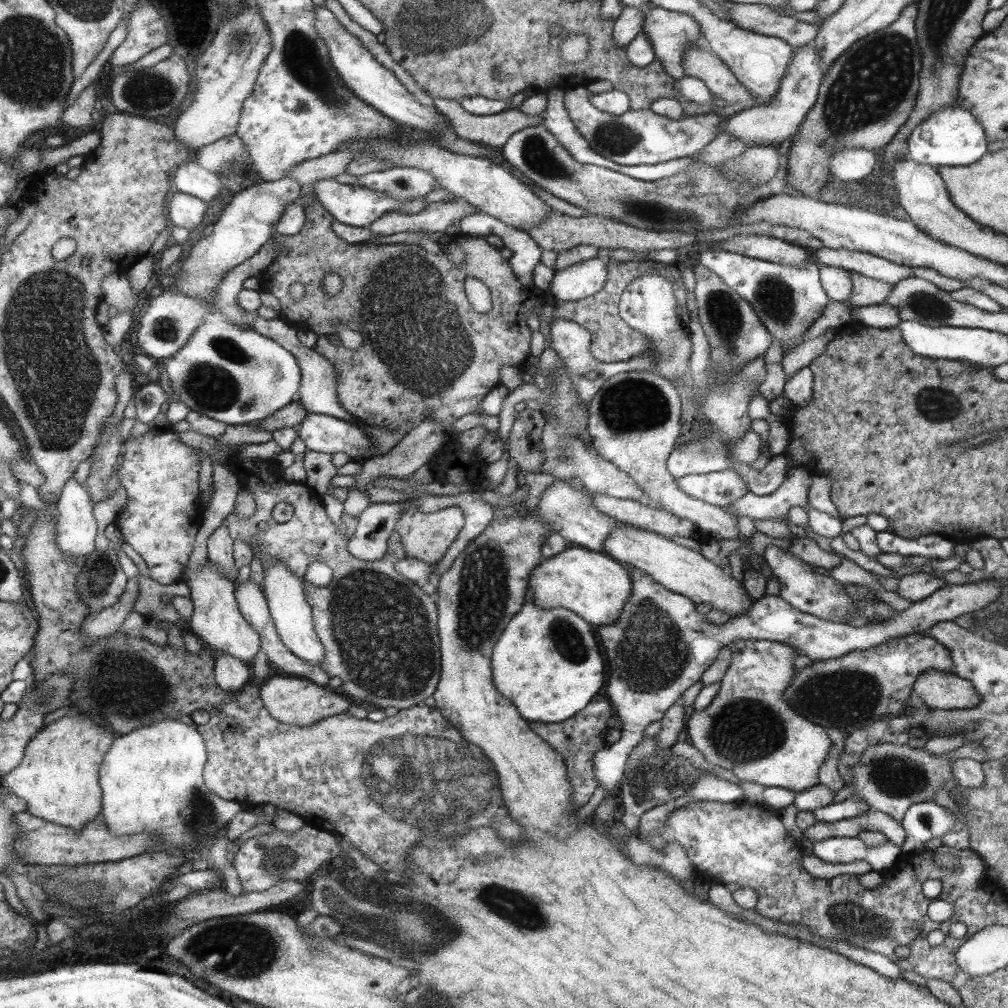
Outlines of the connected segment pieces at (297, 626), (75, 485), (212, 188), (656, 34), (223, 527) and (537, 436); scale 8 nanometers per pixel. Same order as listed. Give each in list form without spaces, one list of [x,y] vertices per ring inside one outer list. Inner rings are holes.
[[[274,562],[263,571],[262,592],[282,643],[302,660],[320,667],[320,662],[324,660],[325,648],[313,624],[313,608],[305,595],[305,578],[286,568],[284,562]]]
[[[76,478],[69,480],[60,499],[58,530],[58,547],[66,557],[88,557],[96,553],[98,520],[94,516],[94,499],[85,484],[80,484]]]
[[[196,160],[182,163],[178,170],[174,171],[174,186],[178,191],[198,197],[200,200],[210,202],[218,196],[222,184],[218,180],[218,174],[206,170]]]
[[[652,7],[646,15],[646,21],[643,26],[648,40],[652,42],[652,48],[656,52],[656,59],[661,61],[664,65],[666,72],[670,76],[676,79],[680,79],[686,75],[683,70],[684,51],[688,47],[694,47],[694,45],[705,45],[705,41],[702,40],[702,30],[700,30],[700,24],[694,16],[686,14],[686,12],[671,11],[662,7]]]
[[[222,520],[222,524],[210,534],[207,540],[207,556],[212,563],[220,564],[217,571],[221,576],[228,576],[228,572],[234,568],[233,538],[230,536],[227,520]]]
[[[526,408],[516,415],[510,432],[508,454],[525,474],[538,473],[544,464],[544,451],[540,449],[546,418],[541,410]]]

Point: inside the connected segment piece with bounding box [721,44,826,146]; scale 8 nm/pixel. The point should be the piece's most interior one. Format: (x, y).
(770, 123)

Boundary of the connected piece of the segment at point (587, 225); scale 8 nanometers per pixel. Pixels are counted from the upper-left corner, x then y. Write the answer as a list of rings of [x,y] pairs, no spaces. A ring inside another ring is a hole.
[[[553,210],[546,217],[546,222],[534,225],[534,227],[528,227],[527,233],[540,248],[555,251],[557,254],[560,251],[566,251],[576,245],[582,244],[594,245],[599,249],[615,249],[618,247],[635,252],[648,252],[648,250],[678,249],[680,246],[686,246],[686,244],[698,241],[698,238],[680,231],[654,232],[612,220],[612,218],[608,217],[592,214],[572,217]]]

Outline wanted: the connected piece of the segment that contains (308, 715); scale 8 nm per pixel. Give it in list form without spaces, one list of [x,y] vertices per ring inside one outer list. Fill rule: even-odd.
[[[275,675],[264,680],[260,691],[265,707],[278,721],[286,724],[312,726],[314,722],[318,722],[322,718],[347,712],[350,708],[350,703],[346,698],[328,687],[318,686],[306,678]]]

